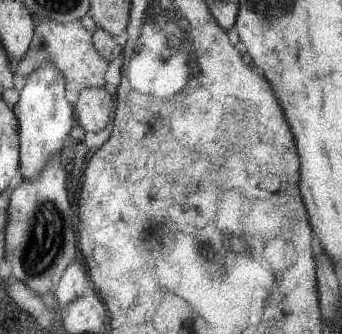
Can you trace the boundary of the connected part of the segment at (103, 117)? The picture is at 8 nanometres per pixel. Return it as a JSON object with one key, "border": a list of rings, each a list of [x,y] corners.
{"border":[[[83,88],[76,102],[76,120],[86,132],[98,132],[110,122],[114,98],[104,88]]]}

